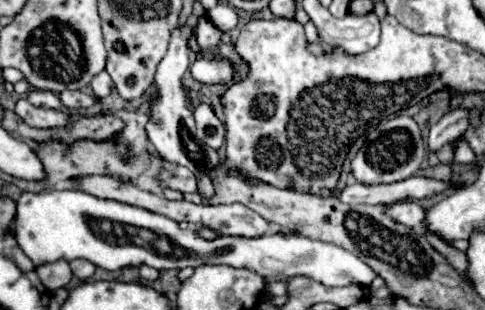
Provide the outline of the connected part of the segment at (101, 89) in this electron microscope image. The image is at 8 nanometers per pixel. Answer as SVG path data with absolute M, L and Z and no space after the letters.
M106 71L98 73L98 75L92 79L90 87L92 87L92 91L94 91L94 95L96 95L98 99L104 99L104 97L108 97L108 95L114 91L114 83L112 83L112 79L110 79L110 75L108 75Z

